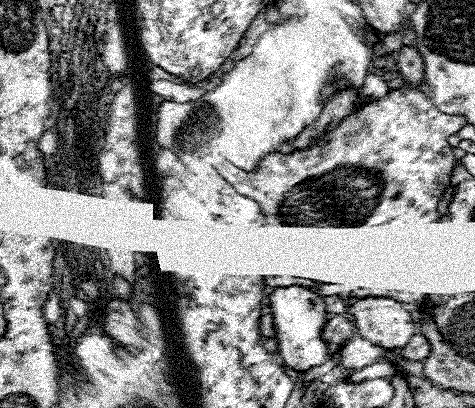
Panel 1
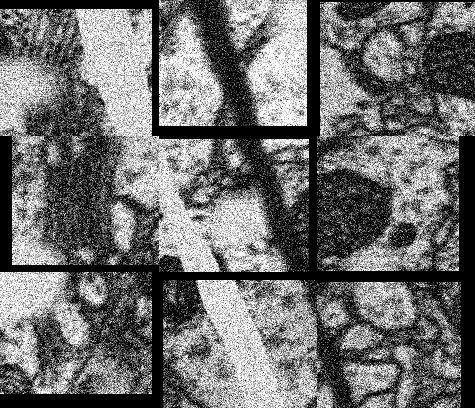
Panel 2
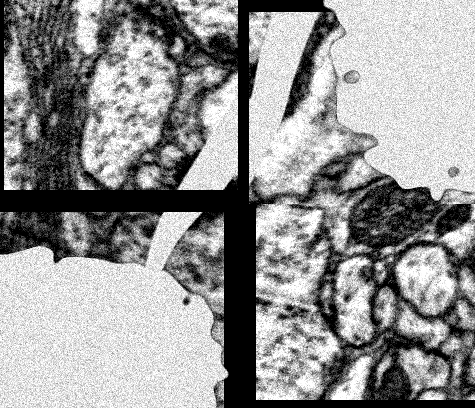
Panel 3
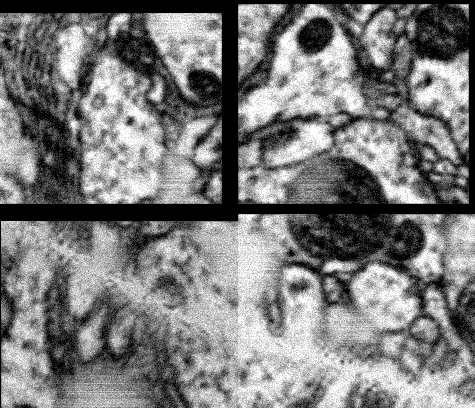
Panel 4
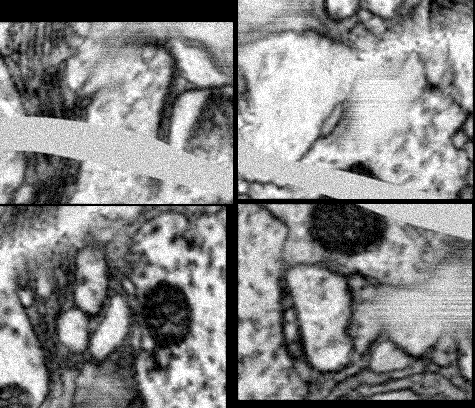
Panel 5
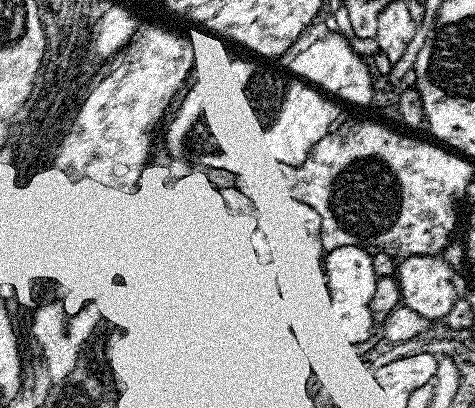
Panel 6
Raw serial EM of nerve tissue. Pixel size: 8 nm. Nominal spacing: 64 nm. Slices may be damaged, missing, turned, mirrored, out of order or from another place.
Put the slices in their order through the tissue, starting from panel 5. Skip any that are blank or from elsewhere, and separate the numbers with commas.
5, 6, 1, 2, 3, 4

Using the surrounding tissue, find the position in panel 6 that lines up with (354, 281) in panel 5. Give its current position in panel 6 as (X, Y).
(378, 257)

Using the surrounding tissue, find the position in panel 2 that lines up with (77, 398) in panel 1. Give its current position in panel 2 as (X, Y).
(53, 360)

